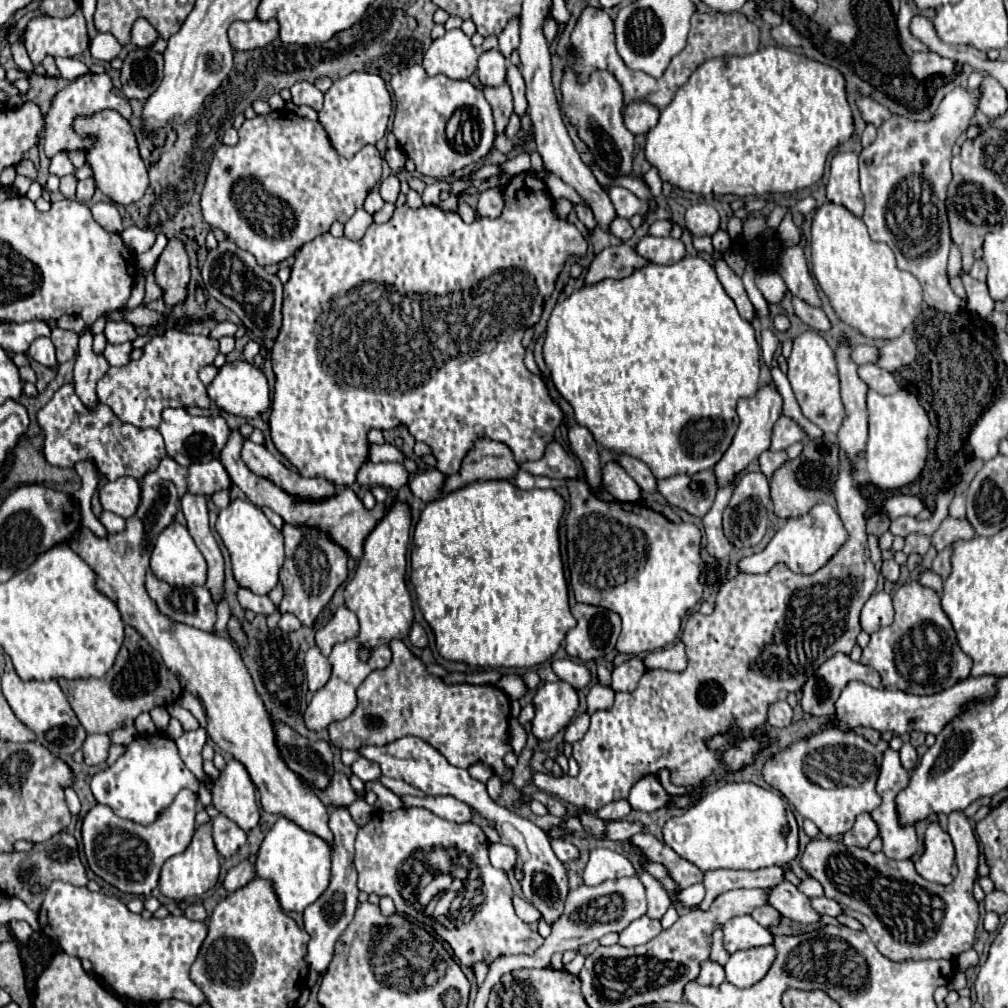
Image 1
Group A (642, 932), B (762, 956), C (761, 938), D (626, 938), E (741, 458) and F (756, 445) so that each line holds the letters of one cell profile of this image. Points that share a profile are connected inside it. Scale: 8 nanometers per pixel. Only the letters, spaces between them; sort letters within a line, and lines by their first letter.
A D
B
C
E F

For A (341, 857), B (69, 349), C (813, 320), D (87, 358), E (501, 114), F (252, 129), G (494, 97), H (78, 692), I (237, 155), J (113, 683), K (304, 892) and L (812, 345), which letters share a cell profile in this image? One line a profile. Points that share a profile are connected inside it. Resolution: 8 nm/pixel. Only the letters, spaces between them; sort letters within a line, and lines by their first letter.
A
B
C
D
E G
F I
H J
K
L

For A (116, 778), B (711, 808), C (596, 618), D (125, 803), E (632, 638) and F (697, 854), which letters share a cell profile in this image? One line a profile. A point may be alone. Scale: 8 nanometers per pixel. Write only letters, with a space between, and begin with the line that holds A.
A D
B F
C
E

